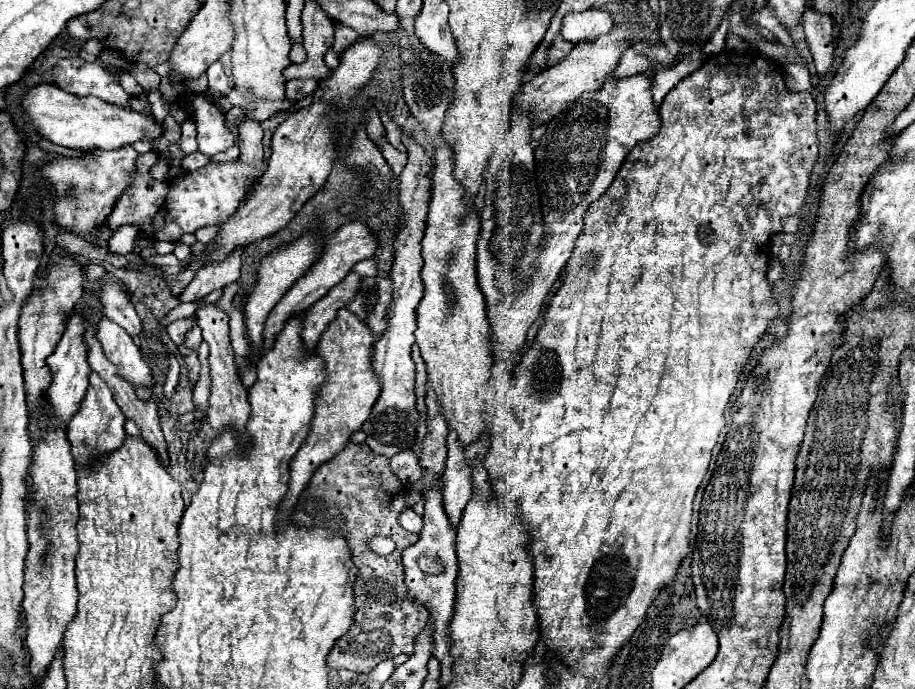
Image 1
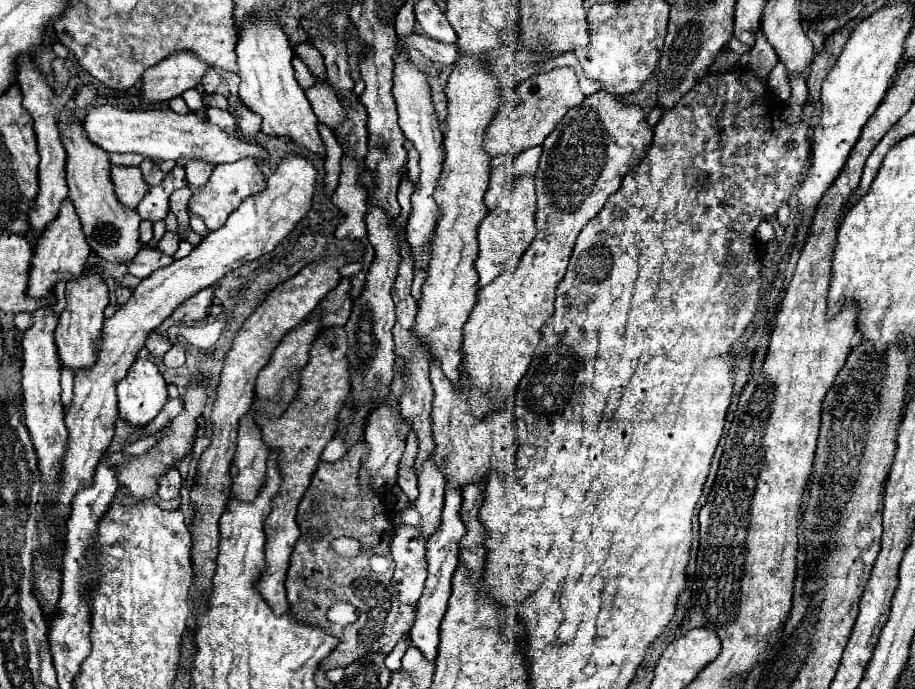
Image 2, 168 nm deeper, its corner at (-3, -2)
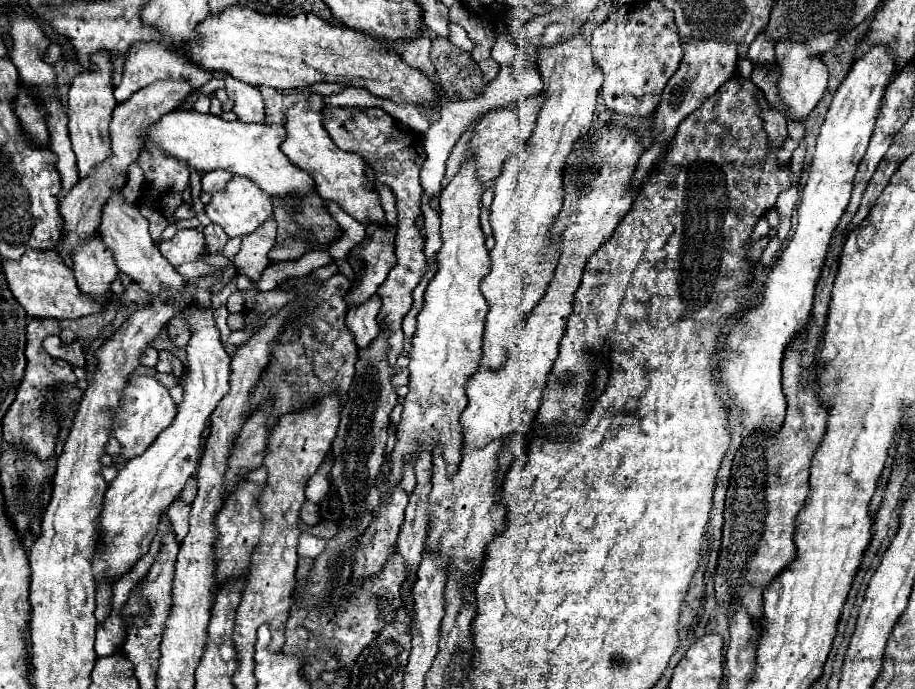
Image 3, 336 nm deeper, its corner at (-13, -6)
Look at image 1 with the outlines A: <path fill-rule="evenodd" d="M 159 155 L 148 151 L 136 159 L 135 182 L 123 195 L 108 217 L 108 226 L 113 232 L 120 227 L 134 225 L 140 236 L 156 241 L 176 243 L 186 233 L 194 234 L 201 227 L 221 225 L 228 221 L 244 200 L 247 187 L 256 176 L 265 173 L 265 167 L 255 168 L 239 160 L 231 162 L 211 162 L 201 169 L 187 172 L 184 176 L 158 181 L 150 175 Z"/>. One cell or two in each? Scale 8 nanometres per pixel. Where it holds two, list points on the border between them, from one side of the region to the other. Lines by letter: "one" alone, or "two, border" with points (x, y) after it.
A: one

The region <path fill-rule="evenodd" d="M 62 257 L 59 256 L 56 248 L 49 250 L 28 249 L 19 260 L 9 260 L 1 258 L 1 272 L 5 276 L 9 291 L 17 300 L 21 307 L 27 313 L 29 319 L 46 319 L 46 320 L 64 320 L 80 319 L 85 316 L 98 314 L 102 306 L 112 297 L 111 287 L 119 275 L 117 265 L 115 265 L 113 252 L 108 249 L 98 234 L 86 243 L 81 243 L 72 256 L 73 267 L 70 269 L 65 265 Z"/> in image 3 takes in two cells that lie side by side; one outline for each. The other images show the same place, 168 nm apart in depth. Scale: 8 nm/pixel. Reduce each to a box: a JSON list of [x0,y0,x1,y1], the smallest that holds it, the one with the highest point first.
[[72,233,120,298],[1,248,112,320]]

